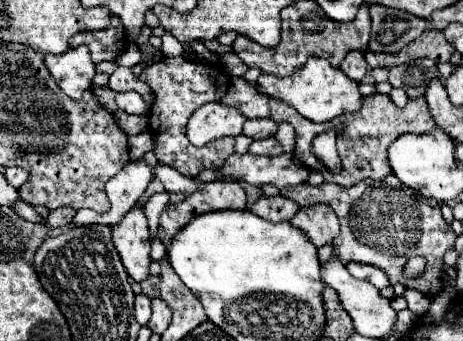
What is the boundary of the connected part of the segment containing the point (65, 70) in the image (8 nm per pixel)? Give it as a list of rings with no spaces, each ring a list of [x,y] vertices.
[[[86,45],[68,49],[68,53],[62,53],[62,55],[46,55],[44,61],[56,85],[70,99],[80,99],[82,93],[90,89],[96,69],[94,69],[94,63],[90,59]]]

